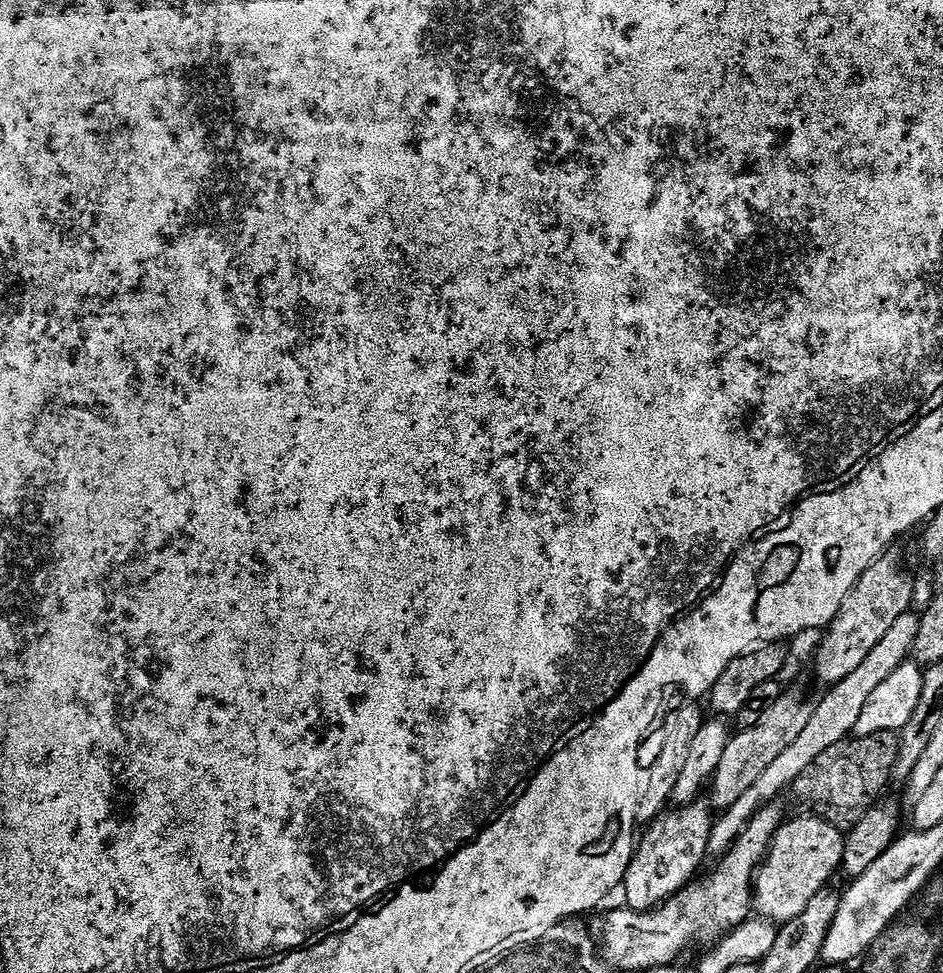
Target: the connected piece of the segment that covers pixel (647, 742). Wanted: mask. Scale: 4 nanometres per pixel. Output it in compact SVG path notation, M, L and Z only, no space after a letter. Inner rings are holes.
M692 702L669 710L665 711L651 733L645 736L643 743L639 746L639 754L642 758L656 756L649 776L647 773L644 793L636 811L637 819L644 824L651 823L671 799L673 788L677 784L678 774L686 766L687 755L690 754L690 745L694 742L694 737L698 734L704 721L701 708Z

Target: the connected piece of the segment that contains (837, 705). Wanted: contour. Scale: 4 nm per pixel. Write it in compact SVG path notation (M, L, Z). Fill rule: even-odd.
M868 660L862 662L862 666L854 670L854 674L847 676L843 684L829 687L825 691L828 693L821 698L820 704L818 700L812 709L810 722L806 722L806 730L802 730L802 734L798 734L798 738L794 738L794 742L790 742L790 746L786 746L786 750L782 750L782 754L778 754L778 758L774 758L774 762L766 766L766 770L762 770L762 776L754 782L754 786L750 786L750 790L746 790L746 794L742 794L742 798L738 798L734 806L726 809L721 815L724 817L721 820L719 817L713 823L712 837L708 843L709 853L727 853L735 845L736 837L747 828L748 821L760 811L762 806L772 802L783 788L785 791L792 785L798 778L798 774L802 774L802 770L806 770L806 766L810 766L810 762L818 758L818 754L830 750L830 746L849 739L855 733L858 718L862 718L862 710L870 694L874 694L874 690L883 682L885 675L886 668L875 660Z

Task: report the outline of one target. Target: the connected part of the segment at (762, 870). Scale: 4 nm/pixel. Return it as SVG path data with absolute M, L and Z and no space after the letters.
M804 814L797 820L781 823L776 829L776 835L772 837L771 845L760 862L759 868L754 873L754 908L760 911L768 920L777 920L777 925L783 925L788 920L802 914L810 900L818 894L822 888L829 887L831 878L835 872L841 871L844 862L844 837L843 831L839 832L834 825L820 814Z

